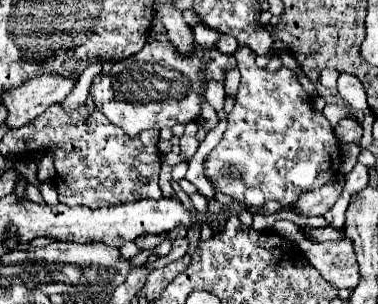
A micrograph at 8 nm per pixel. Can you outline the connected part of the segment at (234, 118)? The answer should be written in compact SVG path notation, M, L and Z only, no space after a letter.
M238 47L234 57L242 73L236 105L228 115L228 127L222 141L208 155L204 173L214 185L218 185L220 193L234 197L248 207L260 209L268 201L276 201L280 207L290 207L300 193L318 189L336 177L340 165L339 141L334 137L328 119L314 111L312 99L298 83L294 71L280 67L276 73L268 73L266 69L260 69L256 65L256 53L250 47Z

